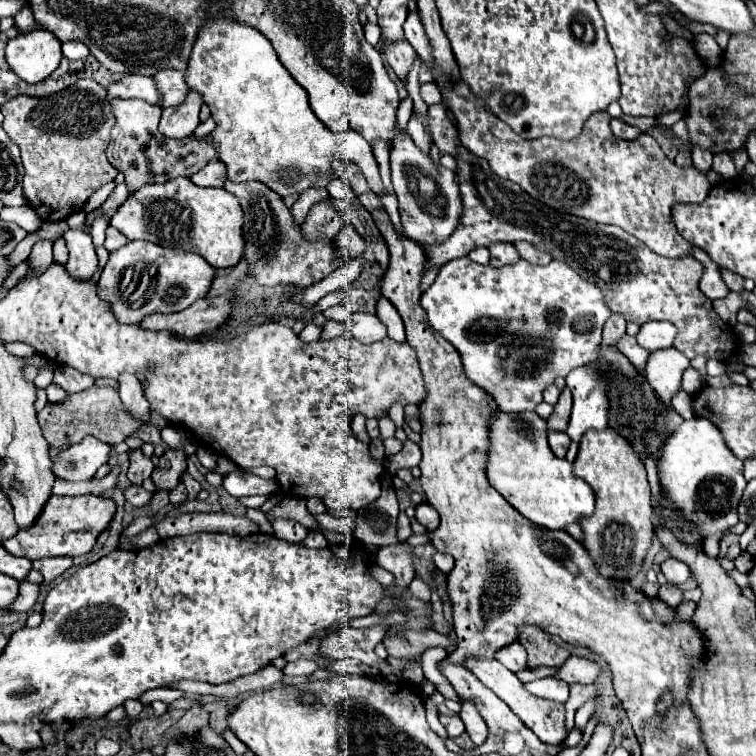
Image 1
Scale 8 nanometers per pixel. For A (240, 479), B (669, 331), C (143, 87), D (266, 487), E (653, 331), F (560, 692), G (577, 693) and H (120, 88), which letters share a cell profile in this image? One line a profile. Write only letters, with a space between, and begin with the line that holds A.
A D
B E
C H
F
G

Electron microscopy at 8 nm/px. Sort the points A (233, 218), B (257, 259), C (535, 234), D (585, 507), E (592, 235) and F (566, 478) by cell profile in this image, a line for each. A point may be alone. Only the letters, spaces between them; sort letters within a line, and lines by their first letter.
A
B
C E
D F

